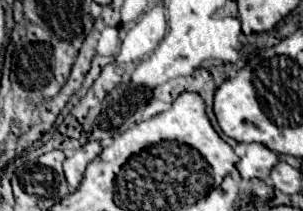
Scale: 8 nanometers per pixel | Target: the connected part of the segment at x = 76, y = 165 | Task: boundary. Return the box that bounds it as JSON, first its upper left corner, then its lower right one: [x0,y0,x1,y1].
[63,141,101,189]

